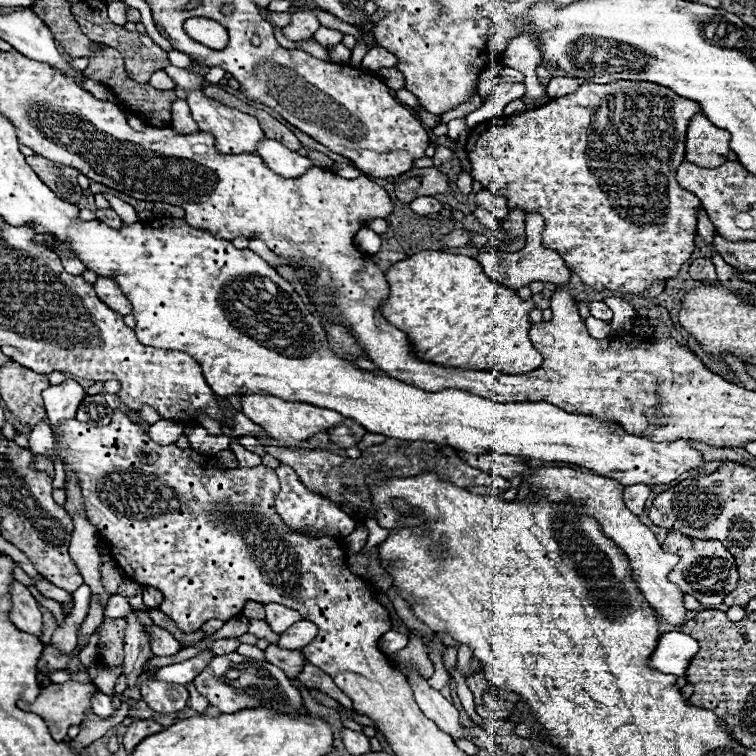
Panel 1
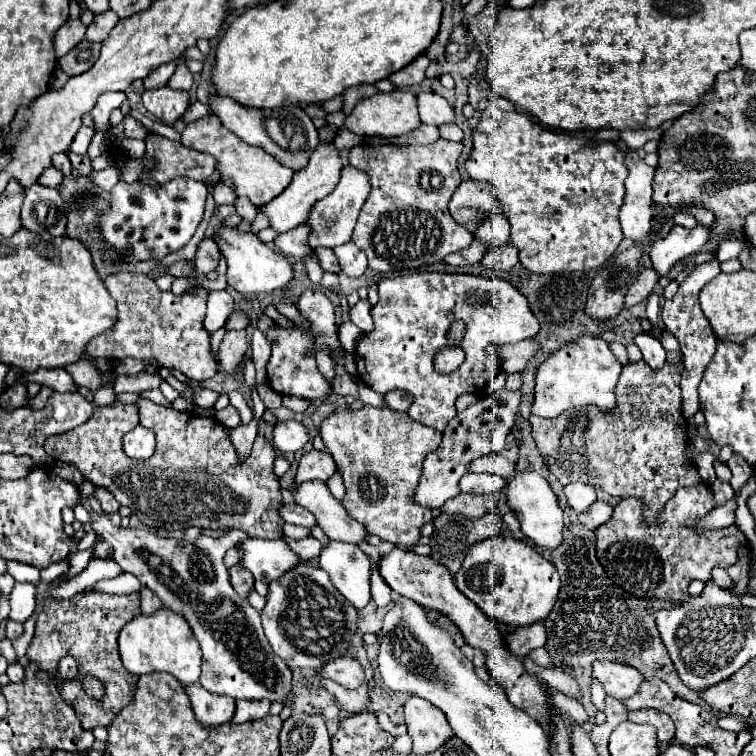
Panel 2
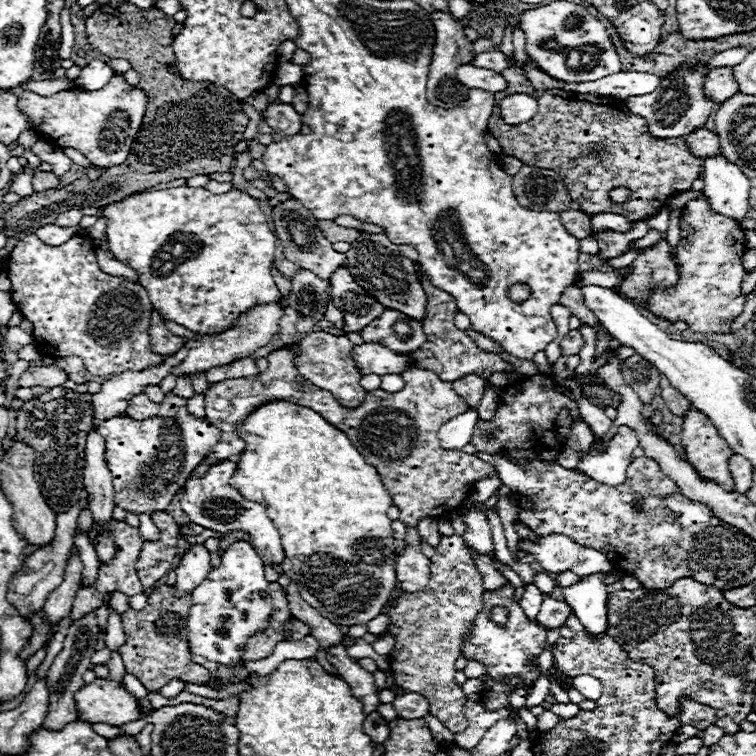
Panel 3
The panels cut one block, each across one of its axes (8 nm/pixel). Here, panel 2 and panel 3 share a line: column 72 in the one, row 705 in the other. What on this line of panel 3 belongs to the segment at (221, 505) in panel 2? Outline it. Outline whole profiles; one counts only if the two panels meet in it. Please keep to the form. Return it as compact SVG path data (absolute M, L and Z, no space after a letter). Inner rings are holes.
M456 534L442 536L430 562L432 576L428 586L416 594L400 594L398 604L386 612L390 618L386 630L396 638L396 646L388 654L388 660L396 686L406 692L422 694L428 700L428 712L436 716L448 730L460 734L468 726L464 716L466 694L454 680L454 662L462 654L476 614L482 610L482 576L478 574L462 536Z

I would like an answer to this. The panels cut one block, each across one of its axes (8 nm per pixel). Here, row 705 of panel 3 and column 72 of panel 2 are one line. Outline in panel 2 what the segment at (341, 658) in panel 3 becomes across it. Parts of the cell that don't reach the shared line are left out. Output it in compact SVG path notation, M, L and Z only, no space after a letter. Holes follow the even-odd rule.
M80 358L76 364L68 364L66 372L74 378L74 382L76 382L78 386L86 386L86 388L90 388L92 392L102 386L100 370L96 370L94 366L90 366L86 358Z

